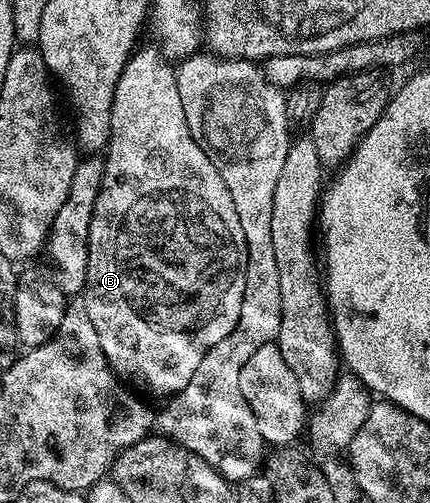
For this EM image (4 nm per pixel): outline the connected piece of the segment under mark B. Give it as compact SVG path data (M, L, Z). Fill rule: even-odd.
M157 45L146 46L143 50L142 47L135 49L124 72L120 74L116 96L112 102L110 141L104 158L102 187L92 214L88 244L88 276L84 291L88 314L100 336L100 348L104 348L104 356L119 378L135 387L143 386L154 394L173 396L182 391L188 380L192 380L200 360L204 360L206 353L216 348L216 344L220 344L220 340L224 340L224 336L228 336L228 332L236 328L236 320L240 320L240 304L244 300L244 272L248 268L248 248L244 244L244 228L240 228L240 216L236 216L236 204L232 204L232 195L228 193L228 184L220 180L216 164L212 164L204 148L196 144L184 116L184 104L180 100L175 67L166 61Z

